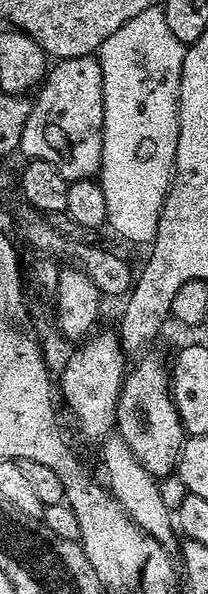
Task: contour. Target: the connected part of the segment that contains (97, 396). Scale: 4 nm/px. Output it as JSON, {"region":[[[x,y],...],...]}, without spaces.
{"region":[[[115,329],[100,330],[87,335],[79,343],[80,346],[68,358],[68,363],[64,366],[60,378],[58,374],[58,390],[64,393],[64,398],[68,401],[68,406],[72,409],[72,414],[76,417],[76,422],[89,434],[92,438],[101,439],[113,429],[116,421],[116,402],[120,399],[120,386],[124,383],[124,375],[126,373],[126,365],[124,366],[124,358],[126,359],[126,351],[120,345],[120,335]]]}

